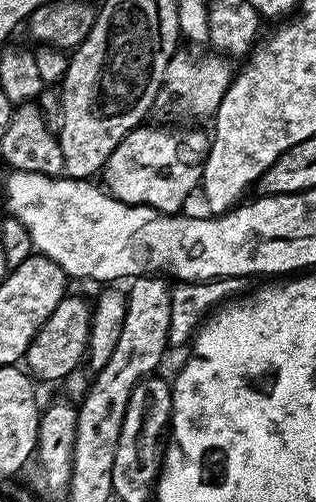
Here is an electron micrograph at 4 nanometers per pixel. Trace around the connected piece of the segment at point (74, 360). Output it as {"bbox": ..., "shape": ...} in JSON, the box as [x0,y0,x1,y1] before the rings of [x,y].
{"bbox":[25,295,92,382],"shape":[[[68,295],[45,319],[45,323],[37,331],[37,335],[29,343],[25,358],[25,369],[36,382],[66,382],[67,376],[76,372],[85,361],[87,340],[91,334],[92,306],[83,297]]]}

